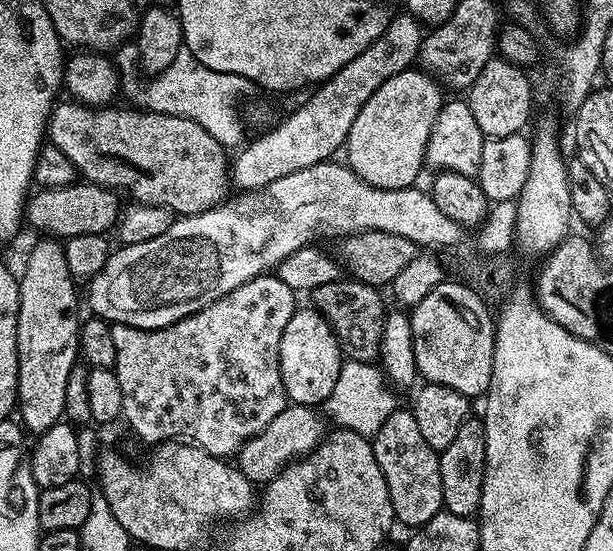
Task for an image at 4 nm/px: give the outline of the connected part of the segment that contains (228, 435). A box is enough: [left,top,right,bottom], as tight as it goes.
[112,274,298,458]

